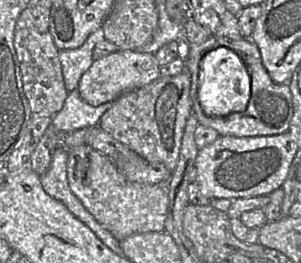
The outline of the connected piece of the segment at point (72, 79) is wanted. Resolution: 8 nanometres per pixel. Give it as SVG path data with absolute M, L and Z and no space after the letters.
M98 29L90 34L82 46L76 49L60 51L59 60L62 66L64 84L68 92L77 90L82 75L94 61L94 47L103 40L105 40L104 31Z

